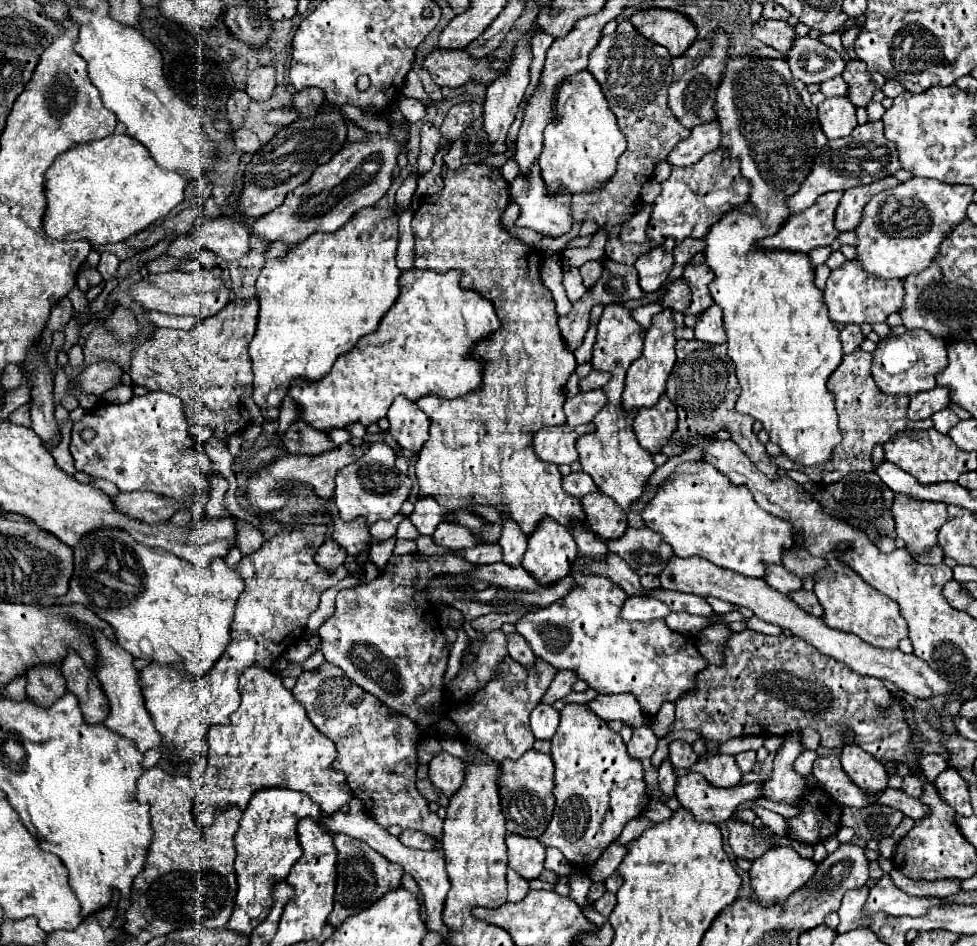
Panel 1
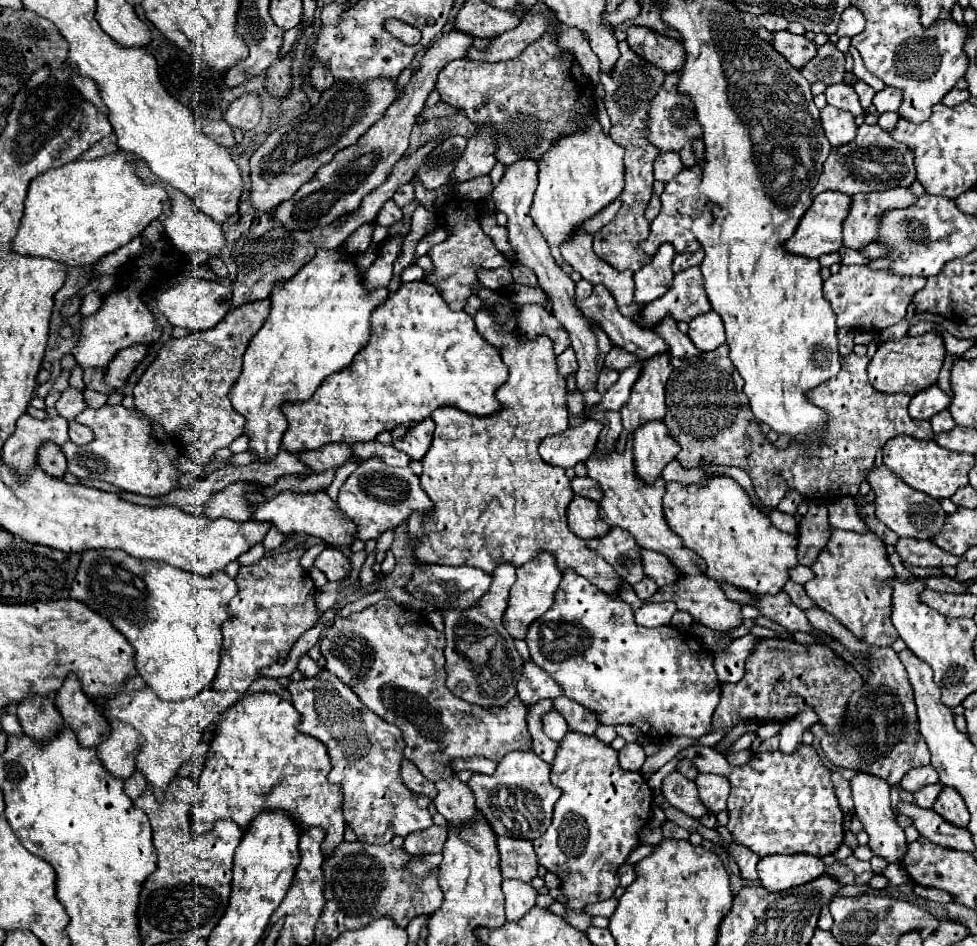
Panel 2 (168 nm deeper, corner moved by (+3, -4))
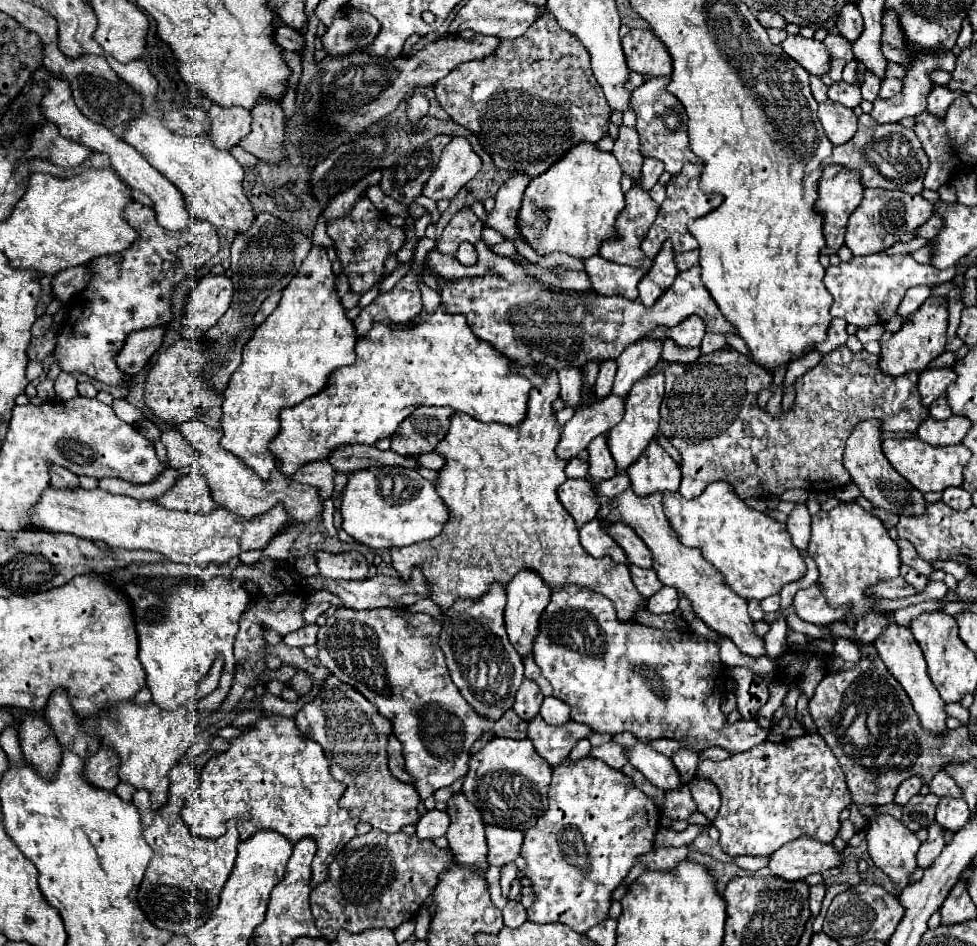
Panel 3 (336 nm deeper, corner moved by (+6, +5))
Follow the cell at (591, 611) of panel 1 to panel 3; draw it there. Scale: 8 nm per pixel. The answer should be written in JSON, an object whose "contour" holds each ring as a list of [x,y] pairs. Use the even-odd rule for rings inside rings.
{"contour":[[[558,587],[558,591],[552,591],[552,599],[540,619],[532,655],[536,665],[542,669],[542,675],[550,681],[554,697],[572,707],[572,719],[594,727],[598,733],[616,735],[630,731],[642,741],[654,741],[660,737],[688,739],[688,749],[698,753],[714,745],[728,749],[730,753],[742,753],[768,737],[768,731],[754,719],[740,719],[732,723],[732,729],[726,725],[726,717],[720,711],[724,685],[716,643],[700,641],[686,629],[666,631],[644,627],[636,621],[622,623],[616,619],[610,599],[586,587]]]}

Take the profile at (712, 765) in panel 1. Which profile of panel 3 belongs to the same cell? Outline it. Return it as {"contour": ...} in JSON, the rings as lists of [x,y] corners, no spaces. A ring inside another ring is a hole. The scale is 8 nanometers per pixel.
{"contour":[[[698,775],[690,783],[686,783],[686,787],[690,789],[698,811],[702,811],[712,821],[720,809],[718,787],[714,787],[714,783],[706,783],[706,779],[698,779]]]}

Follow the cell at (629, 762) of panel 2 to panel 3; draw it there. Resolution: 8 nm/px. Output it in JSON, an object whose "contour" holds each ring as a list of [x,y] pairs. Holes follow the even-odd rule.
{"contour":[[[616,741],[604,743],[604,745],[600,745],[600,747],[592,747],[590,755],[596,757],[596,759],[602,759],[602,761],[608,763],[612,769],[622,769],[622,767],[626,765],[626,747],[622,747],[622,745],[616,743]]]}

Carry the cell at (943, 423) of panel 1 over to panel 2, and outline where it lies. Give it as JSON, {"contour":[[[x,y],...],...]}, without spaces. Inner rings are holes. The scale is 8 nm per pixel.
{"contour":[[[943,410],[943,412],[939,412],[937,416],[931,418],[931,426],[933,426],[933,432],[939,434],[939,432],[947,432],[947,430],[951,430],[951,428],[955,426],[955,422],[953,422],[949,410]]]}

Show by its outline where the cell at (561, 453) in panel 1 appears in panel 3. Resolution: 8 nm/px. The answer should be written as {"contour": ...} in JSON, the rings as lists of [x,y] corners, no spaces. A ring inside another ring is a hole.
{"contour":[[[608,395],[594,403],[592,407],[578,407],[574,417],[564,425],[556,453],[560,459],[572,459],[588,447],[588,443],[600,435],[608,433],[624,415],[624,399]]]}

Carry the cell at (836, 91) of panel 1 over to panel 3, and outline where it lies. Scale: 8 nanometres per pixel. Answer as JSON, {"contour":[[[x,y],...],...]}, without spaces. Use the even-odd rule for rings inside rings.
{"contour":[[[838,81],[838,83],[832,83],[830,89],[828,89],[828,99],[836,101],[836,103],[842,103],[850,109],[854,109],[856,105],[860,105],[862,101],[862,95],[860,95],[860,87],[856,85],[850,85],[846,81]]]}

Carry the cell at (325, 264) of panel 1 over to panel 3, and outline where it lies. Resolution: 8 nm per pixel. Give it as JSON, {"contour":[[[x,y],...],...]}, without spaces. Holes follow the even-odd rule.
{"contour":[[[312,247],[298,275],[282,291],[282,299],[274,313],[256,327],[250,343],[246,343],[242,365],[232,373],[224,389],[224,437],[220,445],[238,455],[258,477],[268,479],[274,469],[274,455],[268,451],[268,443],[280,431],[280,409],[302,403],[322,391],[330,371],[354,363],[354,345],[356,329],[338,299],[328,251],[324,247]]]}

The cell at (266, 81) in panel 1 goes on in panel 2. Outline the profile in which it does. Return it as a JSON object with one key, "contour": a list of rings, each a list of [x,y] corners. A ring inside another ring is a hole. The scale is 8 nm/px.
{"contour":[[[245,94],[243,98],[235,100],[229,106],[229,110],[225,112],[223,120],[231,128],[239,128],[241,132],[253,130],[261,120],[261,102],[259,102],[259,98],[253,96],[253,94]]]}

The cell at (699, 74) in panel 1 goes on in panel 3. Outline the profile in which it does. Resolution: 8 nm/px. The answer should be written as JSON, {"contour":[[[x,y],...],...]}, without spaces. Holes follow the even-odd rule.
{"contour":[[[658,77],[646,79],[638,89],[632,91],[630,109],[636,113],[636,131],[640,135],[640,151],[644,157],[656,157],[666,165],[670,175],[676,175],[686,161],[698,163],[700,159],[692,153],[688,143],[688,115],[682,103],[674,99],[666,89],[660,87]]]}

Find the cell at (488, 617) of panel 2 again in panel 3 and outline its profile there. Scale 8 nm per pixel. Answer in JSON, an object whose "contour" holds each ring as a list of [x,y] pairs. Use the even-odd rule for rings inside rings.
{"contour":[[[494,583],[482,599],[460,599],[454,603],[454,607],[446,611],[440,631],[440,647],[454,685],[478,715],[494,721],[514,705],[514,695],[524,679],[522,657],[514,651],[514,645],[510,645],[504,627],[504,607],[506,589],[502,583]]]}

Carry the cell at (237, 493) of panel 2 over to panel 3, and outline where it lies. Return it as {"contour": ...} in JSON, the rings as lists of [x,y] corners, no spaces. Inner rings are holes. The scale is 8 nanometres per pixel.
{"contour":[[[196,471],[180,477],[178,483],[156,501],[166,509],[184,509],[202,515],[208,515],[214,511],[214,507],[218,507],[210,495],[210,487],[204,475]]]}

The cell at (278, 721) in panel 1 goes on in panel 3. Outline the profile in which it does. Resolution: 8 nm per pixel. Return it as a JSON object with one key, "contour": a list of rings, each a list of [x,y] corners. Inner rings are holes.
{"contour":[[[278,713],[260,715],[252,725],[242,727],[242,733],[238,737],[228,741],[228,751],[216,753],[212,759],[208,759],[202,773],[200,772],[201,770],[196,771],[202,783],[200,779],[194,779],[194,792],[186,799],[184,811],[182,811],[186,823],[190,825],[190,831],[196,837],[216,839],[226,833],[226,821],[236,819],[236,827],[242,839],[248,839],[250,835],[262,829],[278,831],[292,843],[300,841],[302,837],[312,837],[318,845],[316,859],[314,859],[314,875],[310,883],[312,887],[316,887],[326,879],[326,871],[334,855],[346,845],[348,839],[356,835],[358,819],[354,819],[340,805],[340,797],[346,785],[332,779],[330,763],[326,755],[322,755],[322,747],[306,739],[298,731],[298,725],[294,723],[292,717],[284,717]]]}

